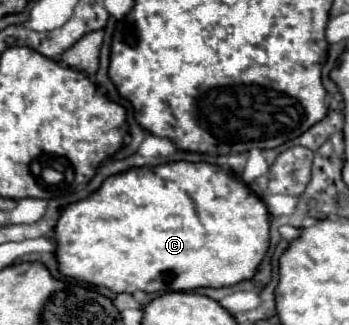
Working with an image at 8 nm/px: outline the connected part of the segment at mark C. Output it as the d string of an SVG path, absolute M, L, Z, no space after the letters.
M166 162L166 164L158 164L158 166L142 166L142 168L130 168L126 172L108 176L102 186L98 190L94 190L90 196L68 204L60 210L58 216L58 224L52 230L52 240L56 242L56 262L58 262L58 270L62 276L80 280L80 282L88 282L92 286L104 286L116 294L120 292L180 292L180 290L196 290L196 288L220 288L220 286L232 286L238 284L242 280L248 280L256 274L258 264L262 262L264 254L268 252L270 246L270 214L266 214L266 206L262 206L262 200L258 194L250 192L248 186L238 186L238 178L226 170L226 168L214 168L212 164L206 162Z

